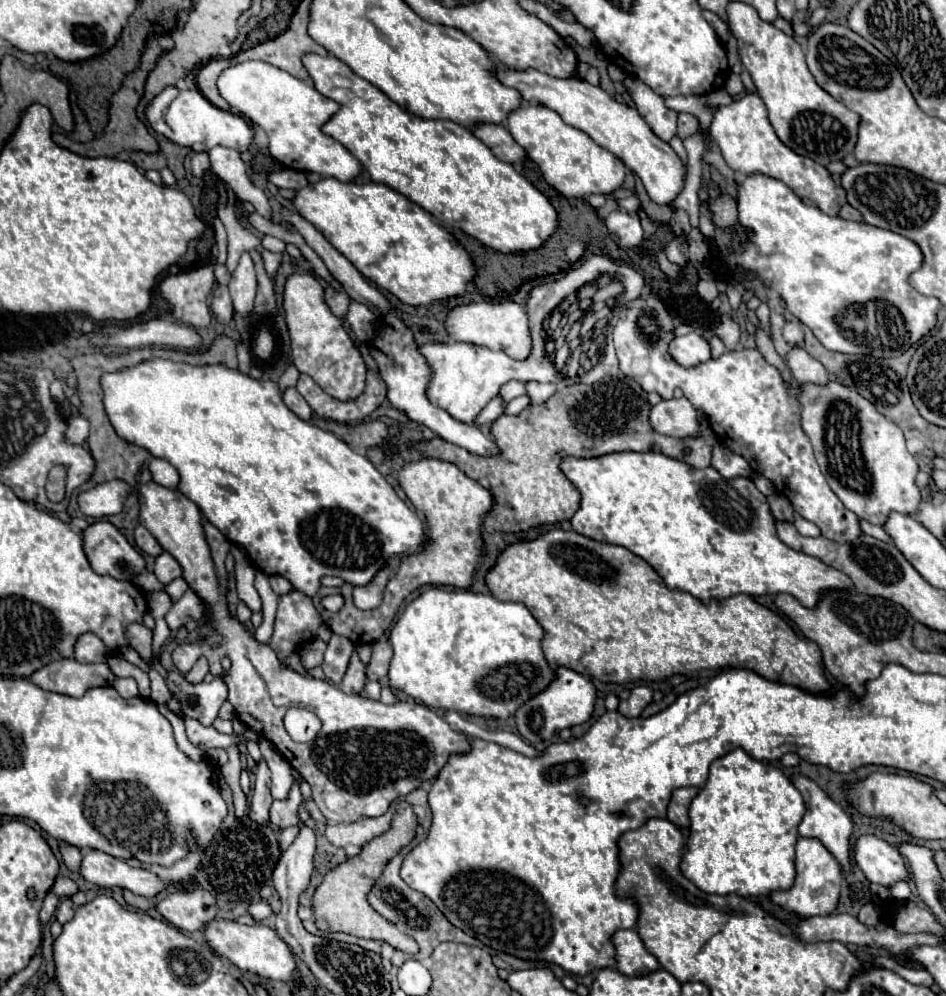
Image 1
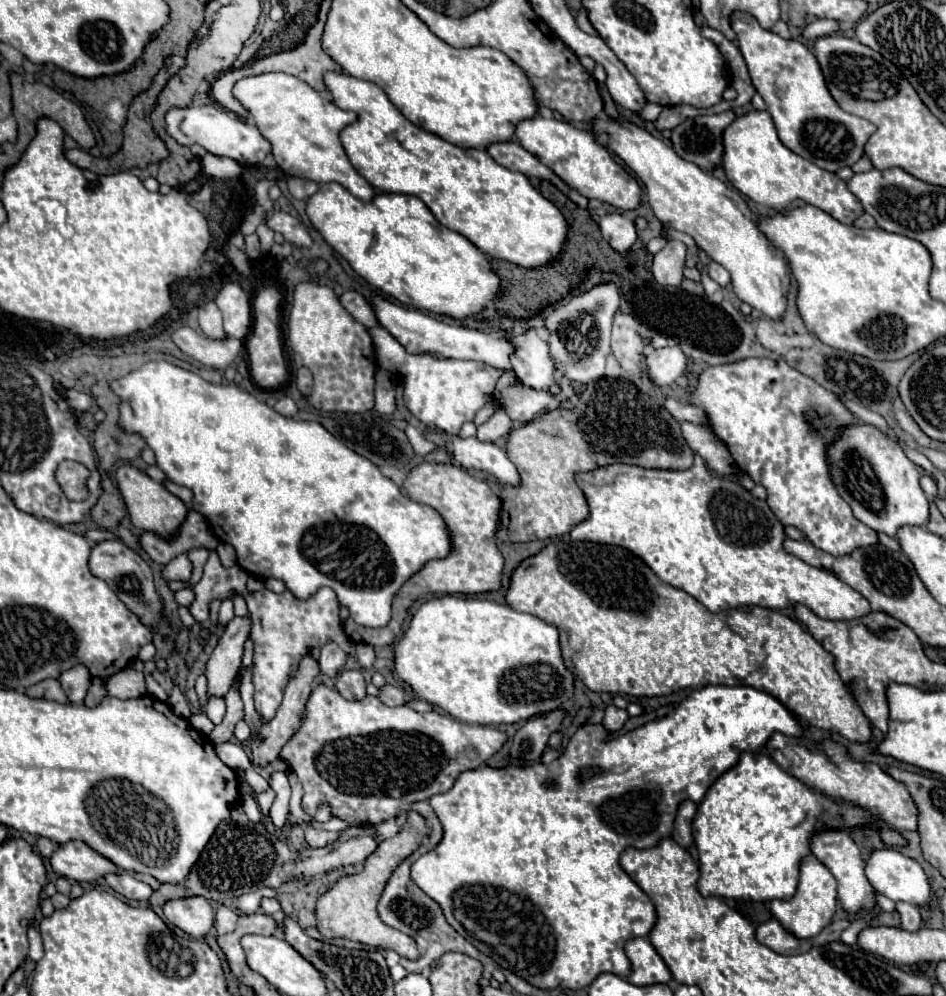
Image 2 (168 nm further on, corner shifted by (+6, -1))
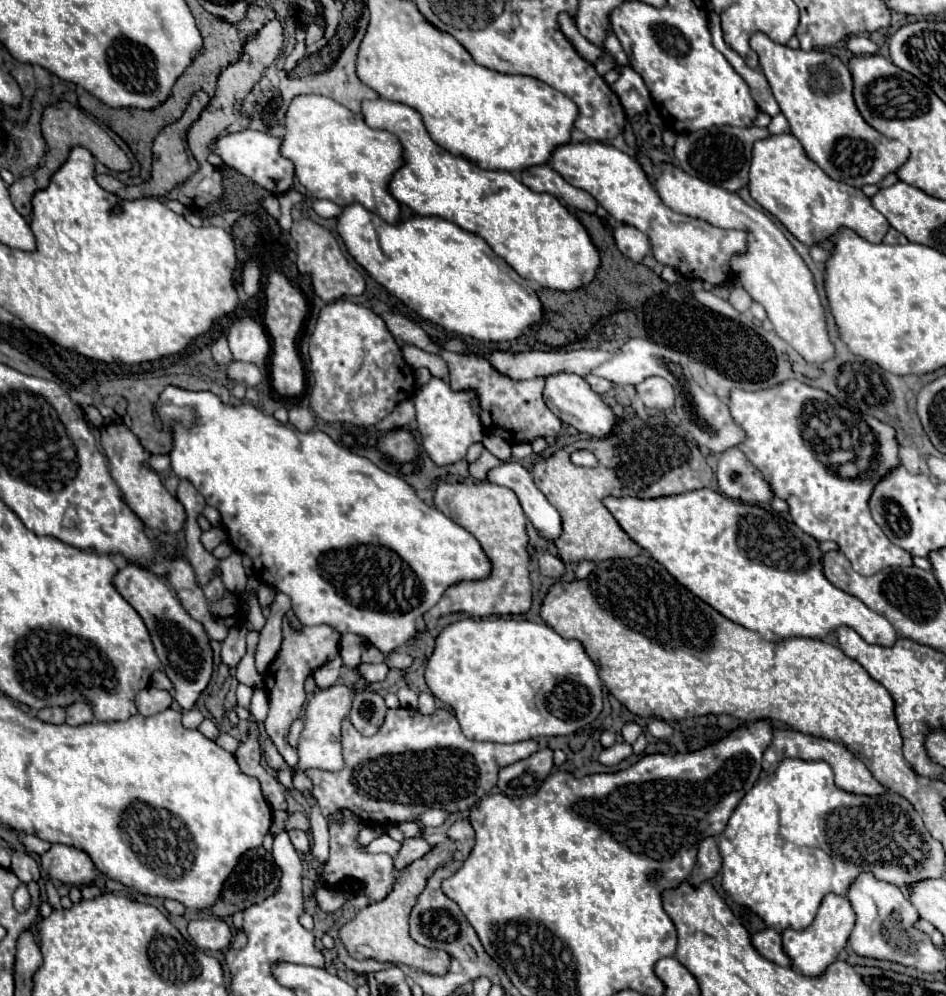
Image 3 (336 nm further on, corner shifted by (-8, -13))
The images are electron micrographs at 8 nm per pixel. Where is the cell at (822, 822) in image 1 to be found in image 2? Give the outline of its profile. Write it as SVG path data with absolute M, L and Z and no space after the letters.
M823 829L823 831L815 831L811 837L811 853L833 873L833 877L837 879L837 897L843 905L845 911L849 913L861 913L867 909L875 907L875 895L873 895L873 887L869 885L863 867L865 861L855 845L855 841L851 839L851 835L847 831L839 831L839 829Z

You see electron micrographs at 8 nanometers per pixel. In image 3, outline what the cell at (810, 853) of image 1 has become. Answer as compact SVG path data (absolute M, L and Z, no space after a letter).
M829 893L823 899L823 903L817 911L817 917L809 929L805 929L805 931L793 931L793 929L783 931L783 935L781 935L783 951L791 959L793 969L797 969L799 973L803 973L807 977L819 977L827 971L827 967L843 951L853 927L855 927L855 913L851 909L849 899L843 895L831 895Z

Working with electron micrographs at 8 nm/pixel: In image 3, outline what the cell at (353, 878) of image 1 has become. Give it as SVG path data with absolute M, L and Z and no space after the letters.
M447 843L435 845L423 859L417 859L411 863L411 867L403 869L401 877L395 881L395 887L387 899L379 903L371 903L369 907L361 909L355 919L347 925L341 927L339 937L349 951L349 955L357 961L363 959L375 959L379 963L393 963L393 965L407 965L411 969L421 969L431 975L445 975L449 971L449 961L451 957L445 951L439 949L429 949L415 943L409 937L409 913L417 903L417 897L423 893L427 879L437 867L443 867L447 863Z

